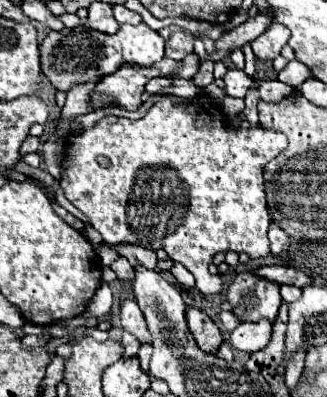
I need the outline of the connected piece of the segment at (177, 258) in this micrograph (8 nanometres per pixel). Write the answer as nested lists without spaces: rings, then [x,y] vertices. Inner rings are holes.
[[[202,92],[200,98],[192,98],[192,100],[184,100],[184,98],[174,98],[174,96],[164,96],[160,98],[148,112],[144,118],[140,120],[130,120],[130,118],[120,118],[120,116],[104,116],[102,120],[98,120],[92,128],[82,130],[82,132],[74,132],[66,138],[66,150],[64,150],[64,160],[62,160],[62,178],[60,178],[60,188],[66,196],[68,202],[72,202],[78,210],[82,210],[88,218],[90,224],[102,234],[102,240],[108,244],[134,244],[134,246],[142,246],[142,248],[152,248],[152,250],[166,250],[168,256],[174,262],[180,262],[182,266],[188,268],[188,272],[196,278],[196,288],[202,294],[220,294],[222,292],[223,283],[220,275],[212,275],[208,272],[208,266],[212,262],[212,256],[216,252],[246,252],[250,258],[262,258],[270,254],[270,242],[268,242],[268,226],[272,222],[272,216],[268,212],[266,206],[266,194],[264,194],[264,166],[276,158],[284,148],[288,146],[288,138],[280,132],[274,130],[266,130],[262,126],[252,126],[246,120],[240,118],[238,126],[232,128],[228,124],[228,118],[224,116],[220,104],[212,102],[208,94]],[[98,156],[106,156],[110,158],[112,166],[110,168],[102,168],[98,164]]]

